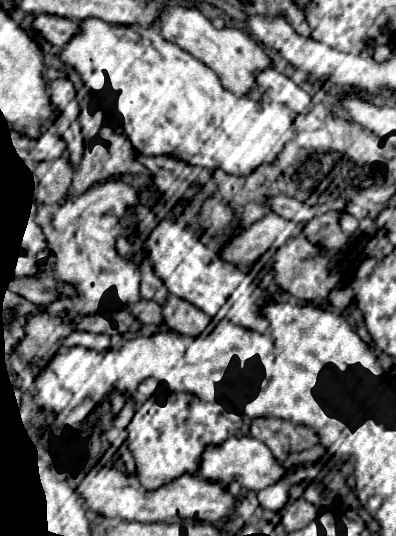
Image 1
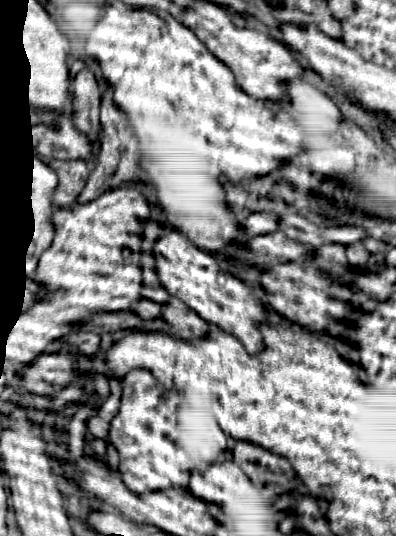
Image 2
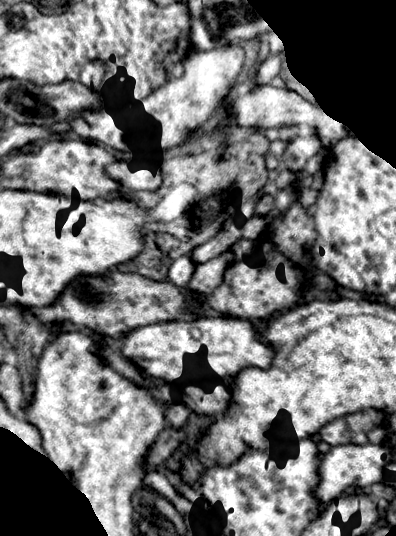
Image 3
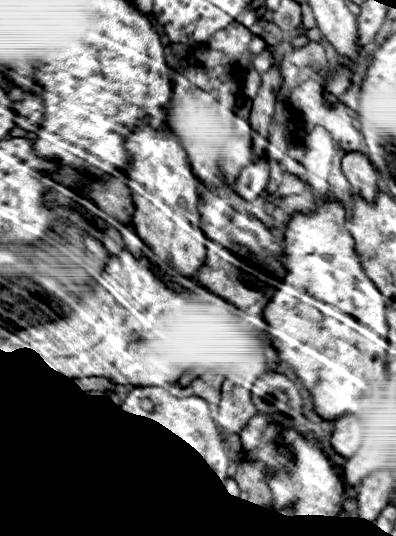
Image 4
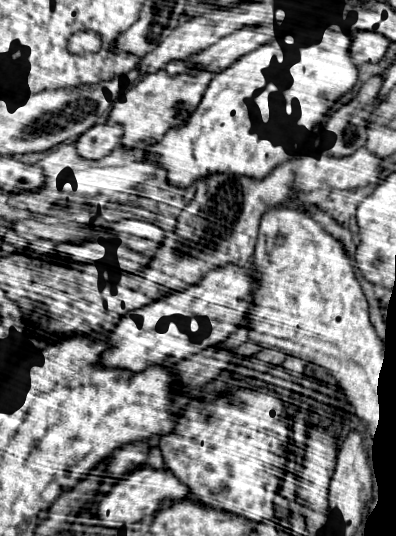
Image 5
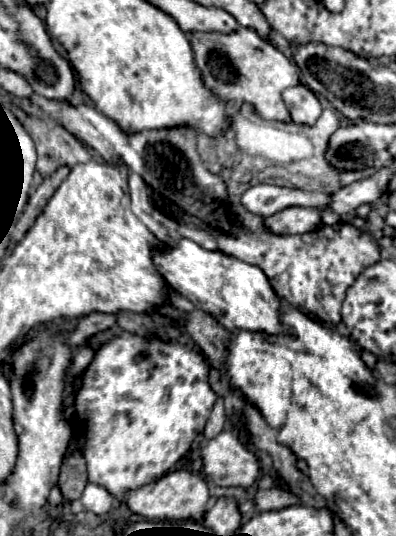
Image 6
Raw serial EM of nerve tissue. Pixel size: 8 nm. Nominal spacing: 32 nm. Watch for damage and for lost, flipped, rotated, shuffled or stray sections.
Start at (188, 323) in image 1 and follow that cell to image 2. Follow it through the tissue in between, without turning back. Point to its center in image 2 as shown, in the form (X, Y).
(186, 323)

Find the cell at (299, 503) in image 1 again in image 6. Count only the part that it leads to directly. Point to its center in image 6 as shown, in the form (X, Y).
(267, 499)

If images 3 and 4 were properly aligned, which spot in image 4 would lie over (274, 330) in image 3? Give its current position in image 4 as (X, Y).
(159, 121)

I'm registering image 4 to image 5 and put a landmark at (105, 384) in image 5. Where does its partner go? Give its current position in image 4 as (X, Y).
(119, 112)

